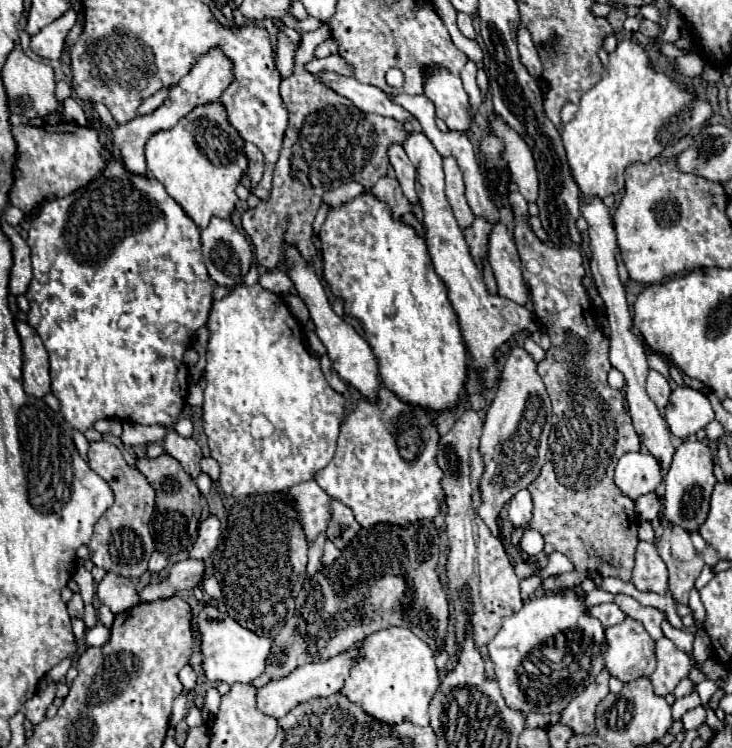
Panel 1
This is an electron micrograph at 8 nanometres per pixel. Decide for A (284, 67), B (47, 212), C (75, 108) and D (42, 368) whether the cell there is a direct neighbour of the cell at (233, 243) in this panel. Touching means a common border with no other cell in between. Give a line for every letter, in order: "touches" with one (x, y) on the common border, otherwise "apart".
A: apart
B: touches (202, 259)
C: apart
D: apart

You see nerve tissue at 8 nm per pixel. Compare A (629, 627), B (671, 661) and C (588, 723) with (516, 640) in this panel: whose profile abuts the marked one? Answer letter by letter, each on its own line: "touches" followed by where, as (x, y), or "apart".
A: touches (603, 648)
B: apart
C: touches (583, 690)

